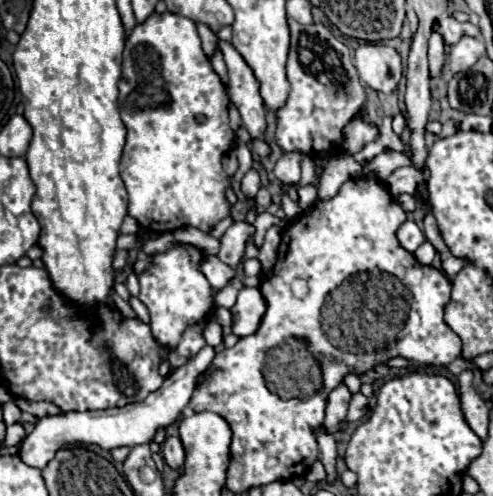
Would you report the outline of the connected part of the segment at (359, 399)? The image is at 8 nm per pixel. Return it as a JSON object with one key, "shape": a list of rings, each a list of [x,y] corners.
{"shape":[[[360,392],[354,394],[352,400],[350,400],[350,408],[348,408],[348,416],[346,416],[346,420],[348,420],[348,422],[362,420],[362,418],[366,416],[366,412],[368,412],[368,398],[362,396]]]}

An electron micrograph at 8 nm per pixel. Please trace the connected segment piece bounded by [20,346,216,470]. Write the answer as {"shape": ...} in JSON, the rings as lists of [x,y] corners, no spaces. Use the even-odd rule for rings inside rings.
{"shape":[[[212,346],[202,348],[202,352],[190,358],[182,368],[172,370],[170,376],[164,380],[164,384],[158,390],[150,392],[142,402],[132,402],[122,408],[106,408],[106,410],[60,412],[54,416],[40,418],[34,430],[22,440],[22,448],[20,448],[22,460],[42,470],[60,448],[66,448],[70,444],[96,444],[104,450],[148,444],[160,428],[168,428],[170,424],[174,424],[178,416],[186,410],[196,386],[204,382],[204,374],[210,370],[210,364],[214,358],[216,358],[216,350]]]}

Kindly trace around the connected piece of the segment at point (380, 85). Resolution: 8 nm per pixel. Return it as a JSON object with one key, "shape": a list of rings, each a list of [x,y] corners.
{"shape":[[[362,42],[354,50],[354,60],[360,80],[376,92],[390,94],[402,80],[402,58],[396,48]]]}

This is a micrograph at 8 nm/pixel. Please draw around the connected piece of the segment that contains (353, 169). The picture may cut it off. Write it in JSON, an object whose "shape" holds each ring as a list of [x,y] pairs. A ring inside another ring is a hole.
{"shape":[[[334,154],[324,168],[324,174],[318,184],[318,200],[330,200],[338,194],[340,186],[350,180],[362,176],[362,166],[348,154]]]}

